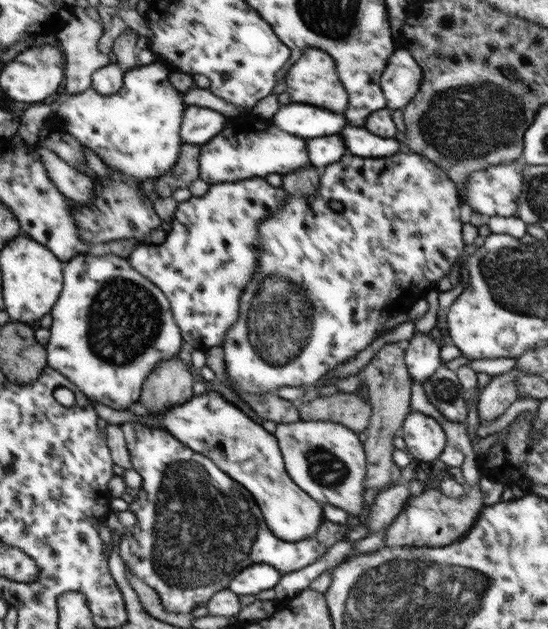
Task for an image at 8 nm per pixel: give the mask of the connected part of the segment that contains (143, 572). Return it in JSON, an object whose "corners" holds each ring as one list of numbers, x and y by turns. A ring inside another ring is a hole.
{"corners":[[136,421,120,427,126,438,133,469,142,477,138,498,134,498,128,508,136,516,138,523,133,528,127,528,121,541,117,543,120,547,120,556,128,563,131,574,157,592,161,604,169,613,190,613,197,606,206,607,206,602,212,598,212,594,226,588,228,582,238,574,240,562,248,560,248,556,248,566,263,562,274,566,280,575,284,575,316,562,334,543,349,533,350,528,346,524,334,524,324,519,312,537,298,542,281,541,267,527,260,506,256,505,256,499,252,494,230,476,226,476,210,458,192,451,166,429,148,427]]}

